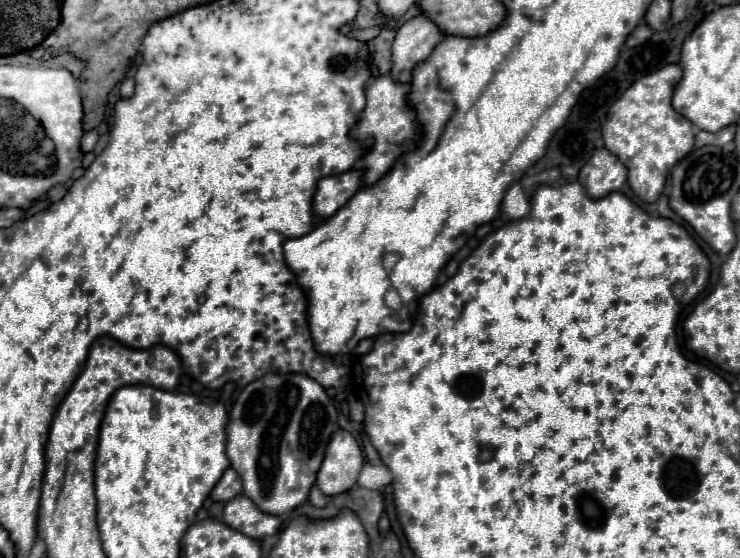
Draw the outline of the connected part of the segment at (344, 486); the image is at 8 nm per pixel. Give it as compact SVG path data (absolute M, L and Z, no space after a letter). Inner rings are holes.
M338 429L332 433L332 439L326 447L324 461L316 475L316 485L328 497L340 495L356 483L362 465L364 455L356 439L348 431Z

